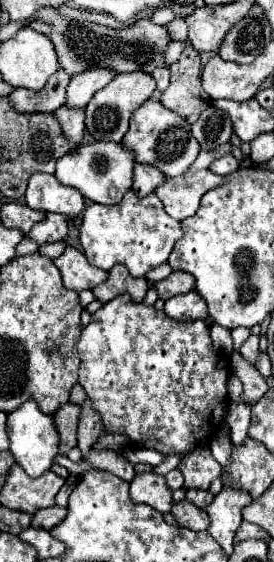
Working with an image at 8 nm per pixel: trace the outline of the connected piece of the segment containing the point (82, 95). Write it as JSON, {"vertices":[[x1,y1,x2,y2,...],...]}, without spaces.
{"vertices":[[92,68,92,70,86,70,74,76,66,88,66,106,68,108,86,108,94,92,102,90,112,78,114,74,104,68]]}

